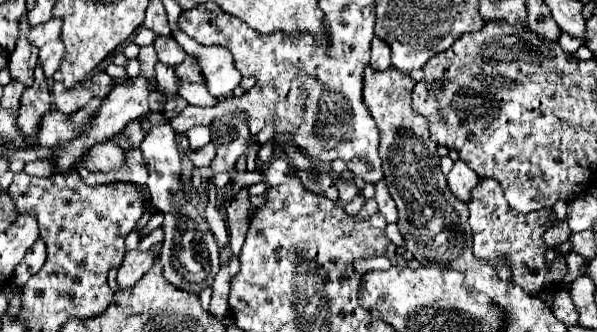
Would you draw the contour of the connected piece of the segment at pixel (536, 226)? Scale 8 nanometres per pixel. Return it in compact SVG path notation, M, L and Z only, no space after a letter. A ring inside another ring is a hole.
M482 178L478 186L470 192L468 200L470 218L468 224L473 232L473 254L496 268L498 260L504 258L512 264L512 284L520 284L526 294L552 292L562 288L562 278L568 274L564 254L558 254L552 264L546 264L548 244L544 242L544 232L556 220L552 208L542 208L528 214L514 212L504 198L501 185L492 178Z

